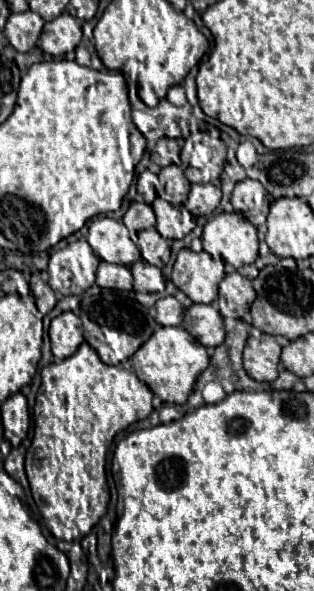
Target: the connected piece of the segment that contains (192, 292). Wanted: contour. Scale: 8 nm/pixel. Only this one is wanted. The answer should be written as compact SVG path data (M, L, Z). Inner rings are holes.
M181 250L173 266L173 284L193 302L211 304L217 298L217 286L225 276L223 260L211 258L207 252Z

